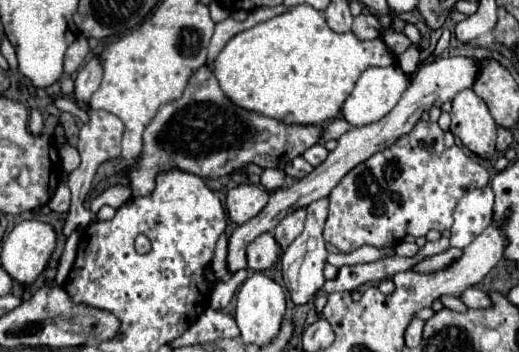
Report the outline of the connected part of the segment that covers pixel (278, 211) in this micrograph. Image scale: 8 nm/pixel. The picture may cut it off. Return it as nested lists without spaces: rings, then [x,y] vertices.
[[[447,57],[447,59],[437,59],[429,65],[423,65],[417,75],[413,75],[411,85],[407,87],[407,91],[403,93],[403,97],[399,99],[399,103],[393,107],[393,111],[383,117],[377,123],[369,123],[363,127],[353,127],[351,131],[347,131],[345,135],[341,135],[337,139],[337,147],[329,153],[329,157],[317,165],[307,177],[299,179],[295,185],[287,187],[287,189],[277,189],[271,193],[267,207],[253,217],[251,221],[239,225],[233,235],[229,237],[229,253],[227,253],[227,271],[229,273],[237,273],[239,269],[247,269],[247,259],[245,259],[245,249],[249,245],[249,241],[253,241],[257,235],[273,231],[277,227],[277,223],[293,213],[295,209],[307,207],[323,197],[327,197],[331,193],[331,189],[361,161],[369,159],[373,153],[379,153],[381,149],[387,149],[389,145],[393,145],[397,139],[401,139],[405,133],[409,133],[415,123],[421,119],[423,113],[427,113],[433,105],[441,107],[445,101],[451,101],[459,91],[467,89],[473,85],[477,75],[477,61],[475,59],[467,59],[467,57]]]

